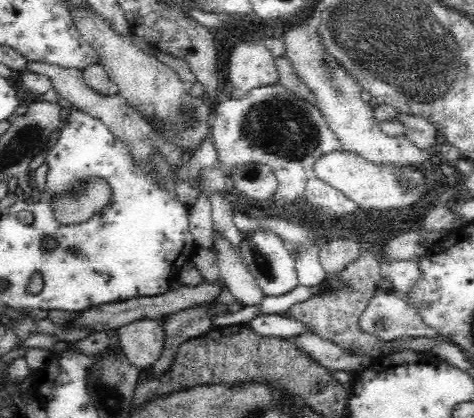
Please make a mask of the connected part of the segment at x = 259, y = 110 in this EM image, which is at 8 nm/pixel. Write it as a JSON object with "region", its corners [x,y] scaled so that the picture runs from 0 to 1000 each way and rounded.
{"region":[[[597,203],[553,206],[523,218],[513,237],[483,239],[483,268],[475,273],[475,249],[458,249],[449,256],[454,282],[445,282],[443,321],[449,344],[458,361],[458,392],[468,407],[468,416],[483,435],[487,459],[500,459],[494,445],[485,440],[489,419],[496,416],[500,400],[525,390],[555,390],[568,395],[584,423],[584,455],[565,483],[591,486],[597,493],[627,486],[639,467],[643,435],[648,431],[648,407],[660,402],[662,392],[681,371],[711,361],[717,354],[715,333],[694,306],[690,289],[681,282],[675,263],[654,244],[637,234],[618,230]]]}

